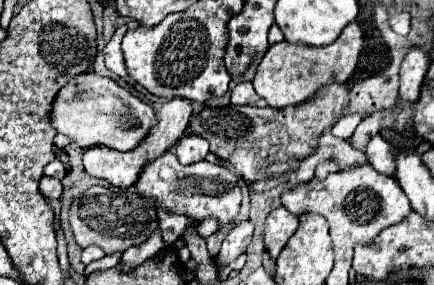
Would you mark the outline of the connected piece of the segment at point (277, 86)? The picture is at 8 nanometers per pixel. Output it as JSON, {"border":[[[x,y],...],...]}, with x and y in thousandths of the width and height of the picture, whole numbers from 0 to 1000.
{"border":[[[827,77],[804,84],[804,98],[795,98],[795,112],[786,112],[786,126],[749,168],[666,154],[661,140],[652,140],[643,154],[629,154],[601,204],[583,281],[588,323],[597,323],[597,337],[611,344],[624,379],[657,379],[671,365],[703,358],[703,344],[717,344],[721,323],[730,323],[730,309],[740,295],[753,295],[758,281],[795,295],[813,267],[832,182],[836,182],[836,105]]]}

